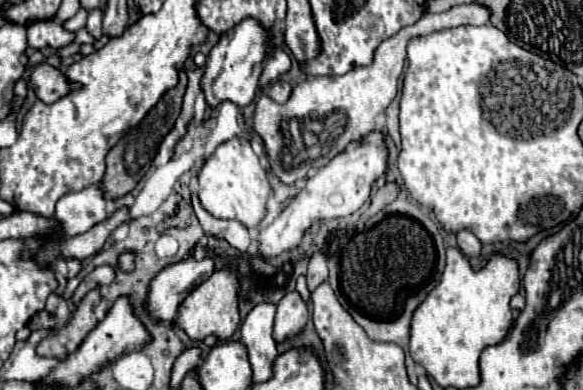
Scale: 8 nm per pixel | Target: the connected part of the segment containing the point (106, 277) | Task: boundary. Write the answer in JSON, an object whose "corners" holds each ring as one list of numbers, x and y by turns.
{"corners":[[111,265,95,267,95,269,83,279,83,283,77,287,75,295,71,297,71,305,75,307,85,293,89,293,91,289,95,289,95,287,99,287,99,285,109,285,113,279,115,279,115,269,113,269]]}

